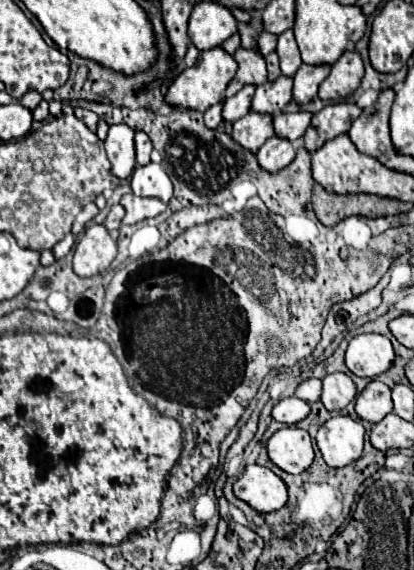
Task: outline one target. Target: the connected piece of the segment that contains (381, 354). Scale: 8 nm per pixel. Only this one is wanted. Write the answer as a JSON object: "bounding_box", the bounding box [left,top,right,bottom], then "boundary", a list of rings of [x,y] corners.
{"bounding_box":[345,333,395,377],"boundary":[[[363,333],[349,341],[345,351],[345,365],[357,377],[377,377],[387,371],[395,359],[391,341],[379,333]]]}

